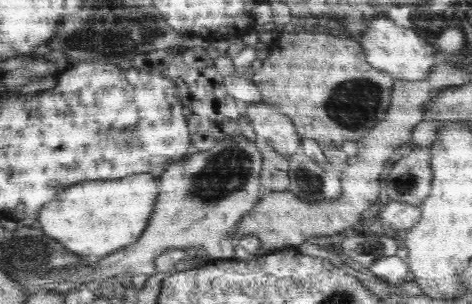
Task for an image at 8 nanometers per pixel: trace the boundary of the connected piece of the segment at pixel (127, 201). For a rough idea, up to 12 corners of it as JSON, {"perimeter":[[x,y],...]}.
{"perimeter":[[158,178],[66,188],[34,221],[96,260],[136,242]]}

